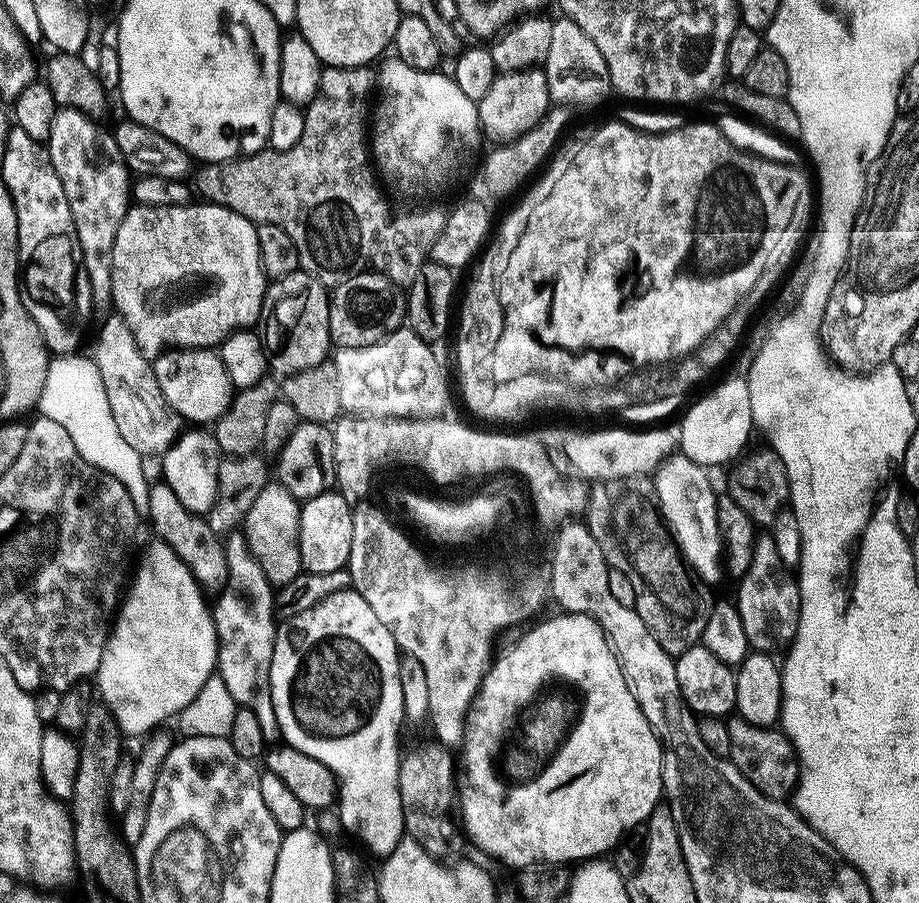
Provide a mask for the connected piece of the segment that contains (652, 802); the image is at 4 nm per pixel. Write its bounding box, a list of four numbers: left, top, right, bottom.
[458,618,665,870]

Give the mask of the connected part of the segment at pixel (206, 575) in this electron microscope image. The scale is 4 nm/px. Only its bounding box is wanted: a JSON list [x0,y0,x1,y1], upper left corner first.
[148,482,228,594]

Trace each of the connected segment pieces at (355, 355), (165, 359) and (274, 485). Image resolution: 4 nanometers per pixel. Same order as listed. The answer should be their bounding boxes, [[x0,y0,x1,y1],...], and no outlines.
[[334,326,448,418],[151,348,234,425],[243,482,302,586]]

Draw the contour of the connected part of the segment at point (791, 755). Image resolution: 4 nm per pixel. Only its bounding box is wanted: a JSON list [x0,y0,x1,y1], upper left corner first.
[727,714,800,801]

